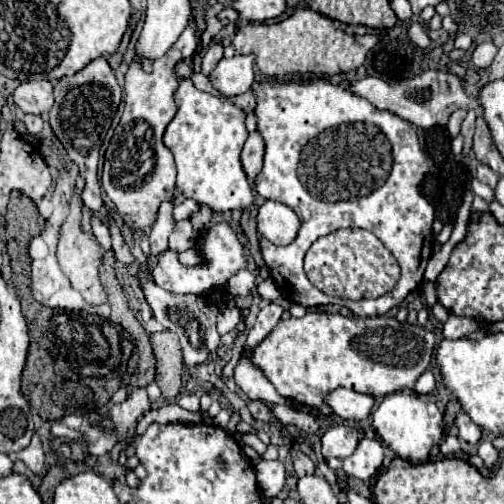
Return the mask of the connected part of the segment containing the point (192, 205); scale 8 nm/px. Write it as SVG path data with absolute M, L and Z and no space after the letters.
M186 199L184 203L180 203L180 205L174 207L172 215L174 215L176 221L182 221L182 219L188 219L196 209L198 209L198 203L194 199Z

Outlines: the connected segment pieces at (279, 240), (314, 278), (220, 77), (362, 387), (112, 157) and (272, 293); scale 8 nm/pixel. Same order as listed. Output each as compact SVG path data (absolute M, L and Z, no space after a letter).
M266 201L258 211L258 231L274 245L288 245L298 235L298 215L276 201Z
M338 229L316 239L304 257L304 271L314 287L342 299L376 299L388 293L400 279L394 255L366 229Z
M236 53L232 59L222 59L210 73L210 83L222 97L236 97L250 91L254 83L254 57Z
M308 313L302 319L290 317L278 321L270 335L254 349L252 363L262 369L266 379L276 387L278 395L308 407L316 407L320 413L330 413L324 405L324 395L338 387L354 389L358 393L382 399L404 387L412 389L418 377L430 367L436 347L436 337L432 331L420 325L398 323L394 317L344 317L340 313Z
M188 25L180 35L180 39L170 47L170 51L164 57L152 61L150 73L142 69L142 57L138 55L132 59L130 69L126 73L124 83L126 107L116 127L116 135L110 139L110 145L104 153L102 185L110 201L116 205L116 211L124 217L130 229L144 229L152 225L156 219L158 205L164 199L172 199L176 169L174 169L174 157L166 149L162 135L168 123L174 119L174 113L178 111L174 103L174 93L180 81L174 73L174 67L178 61L194 57L196 49L198 49L196 25Z
M272 279L260 281L260 283L256 285L256 291L260 293L260 297L262 297L264 301L276 301L276 299L280 297L280 289L274 285Z

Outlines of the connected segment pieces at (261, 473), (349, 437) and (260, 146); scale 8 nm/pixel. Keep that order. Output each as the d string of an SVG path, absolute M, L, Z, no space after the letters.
M262 459L254 469L256 469L256 479L262 495L266 499L274 499L284 487L284 477L286 477L284 465L280 461Z
M350 425L330 427L322 435L322 455L346 459L350 457L350 453L354 453L360 439L362 439L362 433L358 427L350 427Z
M256 131L256 133L250 133L248 141L244 143L244 149L242 149L242 167L248 175L248 181L254 183L256 175L262 171L262 159L264 159L264 141L262 141L262 135Z

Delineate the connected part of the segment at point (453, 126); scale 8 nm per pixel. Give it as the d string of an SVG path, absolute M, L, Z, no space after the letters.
M458 109L458 111L452 113L452 117L450 117L450 121L448 121L448 131L450 131L452 137L460 133L460 125L462 125L464 117L466 117L466 111L464 111L464 109Z

